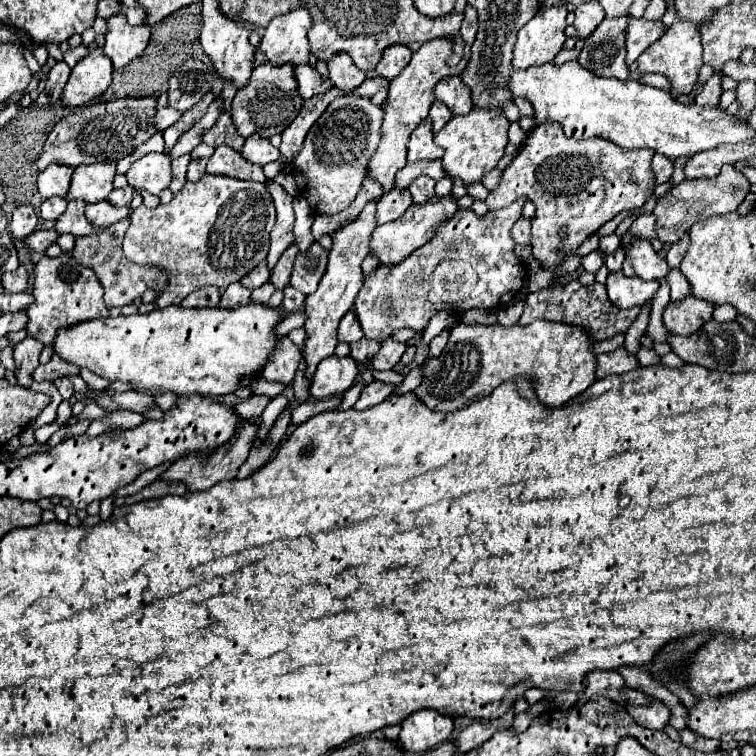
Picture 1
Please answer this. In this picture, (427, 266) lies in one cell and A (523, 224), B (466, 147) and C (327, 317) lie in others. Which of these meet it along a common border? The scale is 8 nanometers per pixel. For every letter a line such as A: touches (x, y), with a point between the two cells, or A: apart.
A: touches (510, 230)
B: apart
C: touches (358, 293)

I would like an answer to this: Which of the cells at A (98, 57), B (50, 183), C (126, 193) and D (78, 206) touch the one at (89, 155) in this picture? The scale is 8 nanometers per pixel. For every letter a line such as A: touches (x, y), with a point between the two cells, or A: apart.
A: touches (80, 106)
B: touches (52, 164)
C: apart
D: apart

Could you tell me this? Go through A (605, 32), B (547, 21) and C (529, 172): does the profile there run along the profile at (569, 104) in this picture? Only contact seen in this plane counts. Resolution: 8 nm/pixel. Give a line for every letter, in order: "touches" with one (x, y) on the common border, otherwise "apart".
A: touches (599, 75)
B: touches (531, 65)
C: touches (593, 137)

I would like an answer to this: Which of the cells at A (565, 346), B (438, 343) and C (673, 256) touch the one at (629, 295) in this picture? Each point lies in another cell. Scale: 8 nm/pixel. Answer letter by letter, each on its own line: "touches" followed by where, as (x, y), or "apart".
A: apart
B: apart
C: apart

